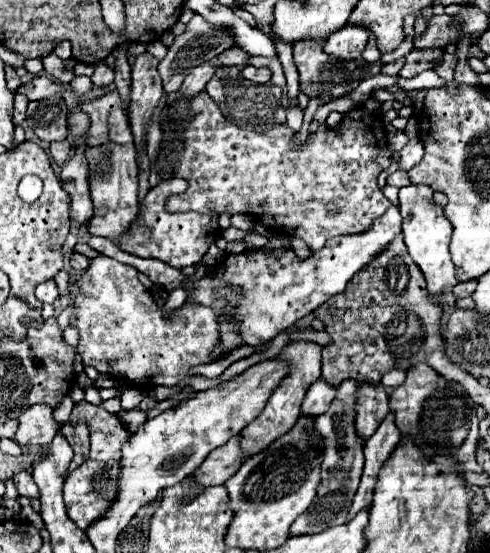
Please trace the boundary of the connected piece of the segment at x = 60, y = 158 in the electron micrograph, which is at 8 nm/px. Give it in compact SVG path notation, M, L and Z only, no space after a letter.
M68 140L52 142L52 144L50 144L50 154L52 154L54 162L56 162L58 166L62 166L62 164L70 158L70 144L68 144Z

